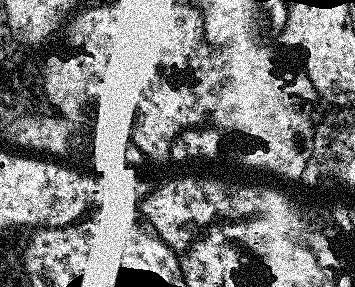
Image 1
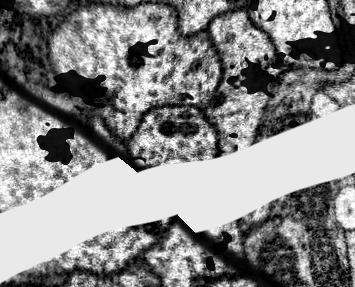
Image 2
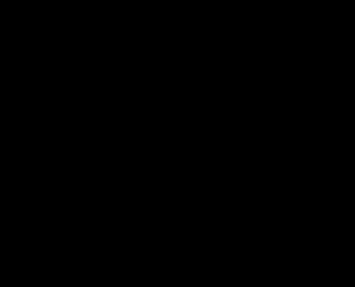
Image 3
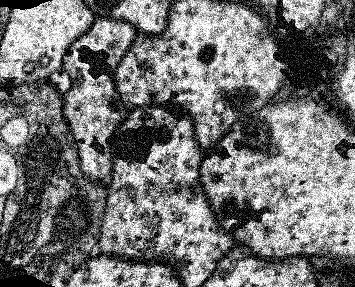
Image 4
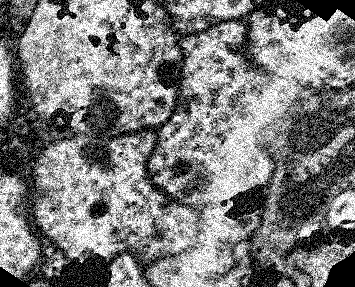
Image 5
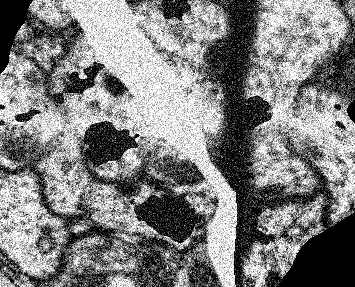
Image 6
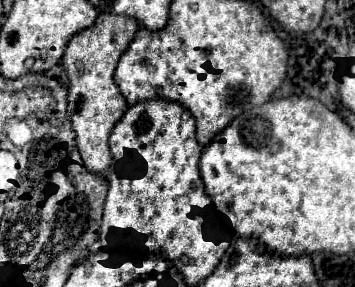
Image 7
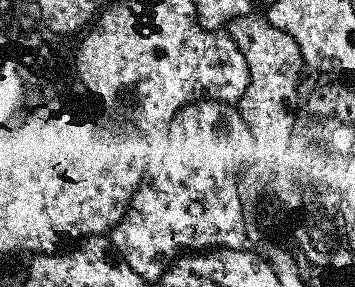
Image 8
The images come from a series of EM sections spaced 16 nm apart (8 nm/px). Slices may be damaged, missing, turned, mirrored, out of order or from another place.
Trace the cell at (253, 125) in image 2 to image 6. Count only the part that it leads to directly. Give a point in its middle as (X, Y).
(119, 207)

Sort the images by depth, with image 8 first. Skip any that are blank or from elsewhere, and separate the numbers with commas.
8, 7, 1, 5, 4, 2, 6

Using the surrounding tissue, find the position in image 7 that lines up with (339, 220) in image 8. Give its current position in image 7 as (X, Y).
(5, 223)

